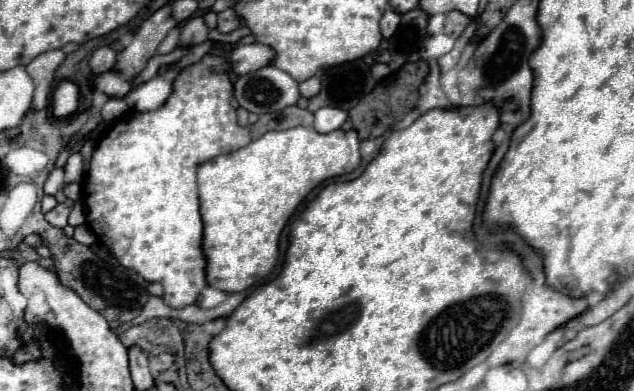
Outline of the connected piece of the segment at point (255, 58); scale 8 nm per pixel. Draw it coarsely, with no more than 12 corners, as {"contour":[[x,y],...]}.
{"contour":[[260,43],[232,51],[230,71],[246,75],[268,65],[274,51]]}

